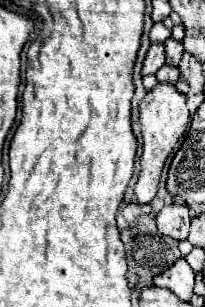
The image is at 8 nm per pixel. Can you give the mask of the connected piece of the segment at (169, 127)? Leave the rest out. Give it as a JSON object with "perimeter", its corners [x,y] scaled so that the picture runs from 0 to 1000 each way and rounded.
{"perimeter":[[[766,270],[737,296],[717,296],[707,322],[688,329],[688,440],[698,440],[698,498],[688,498],[688,564],[678,590],[659,603],[659,642],[678,661],[727,661],[776,603],[776,570],[785,550],[844,492],[854,466],[873,446],[902,433],[922,414],[922,355],[902,342],[902,309],[863,296],[854,277],[834,270]]]}

